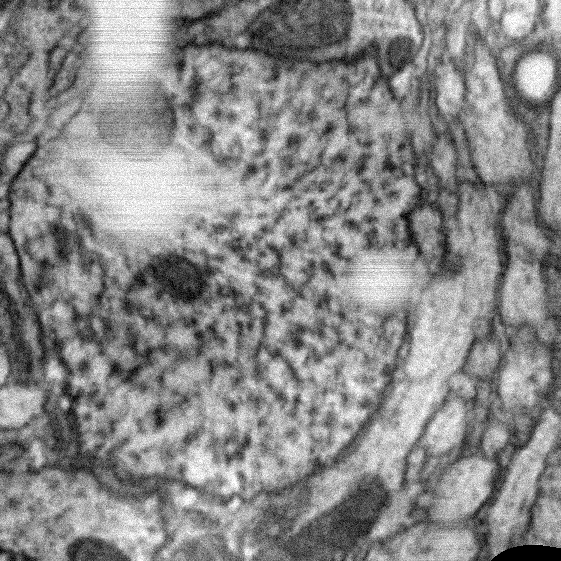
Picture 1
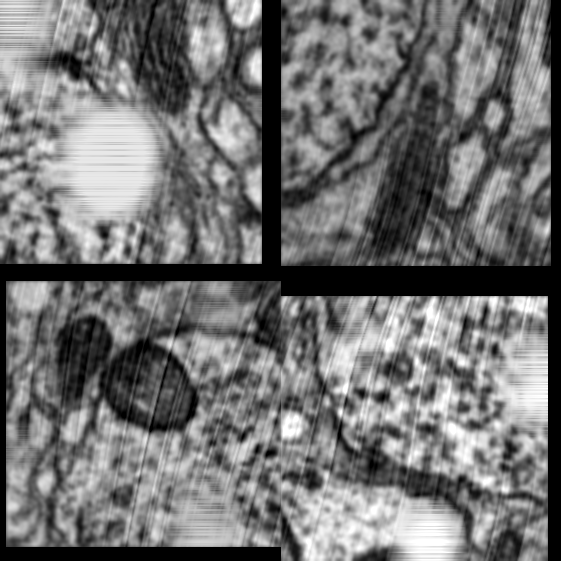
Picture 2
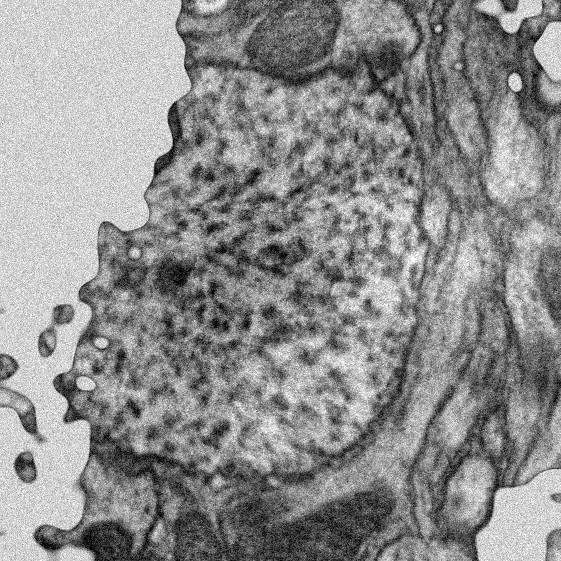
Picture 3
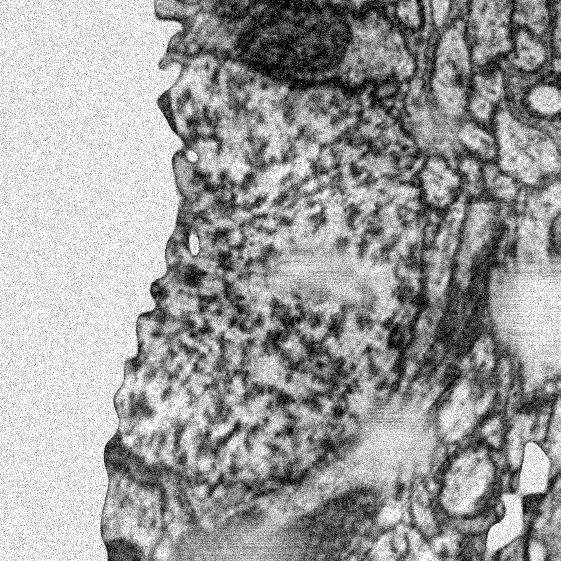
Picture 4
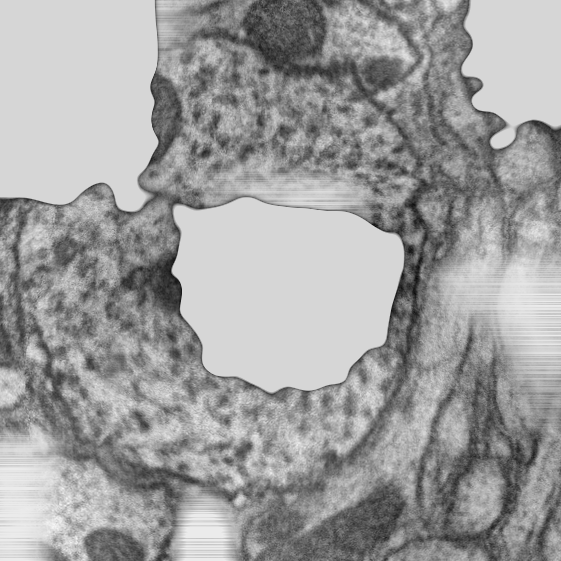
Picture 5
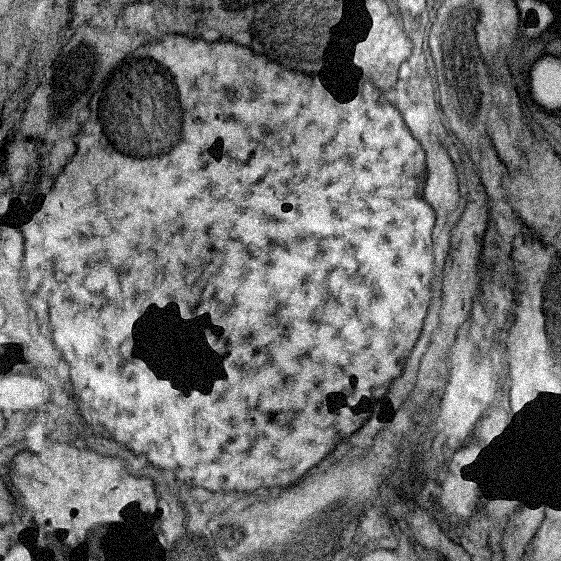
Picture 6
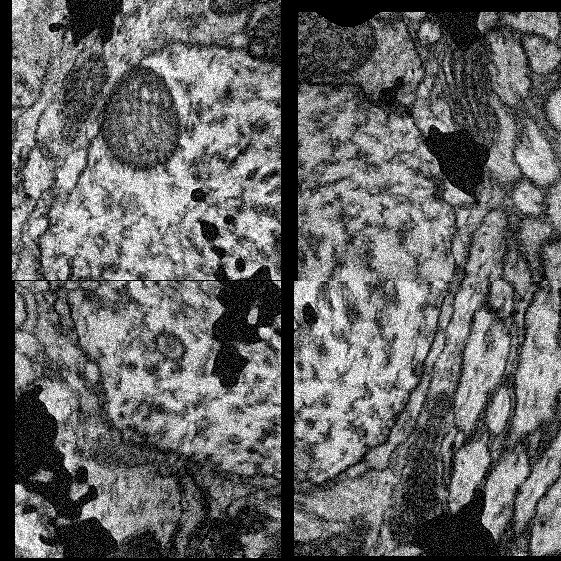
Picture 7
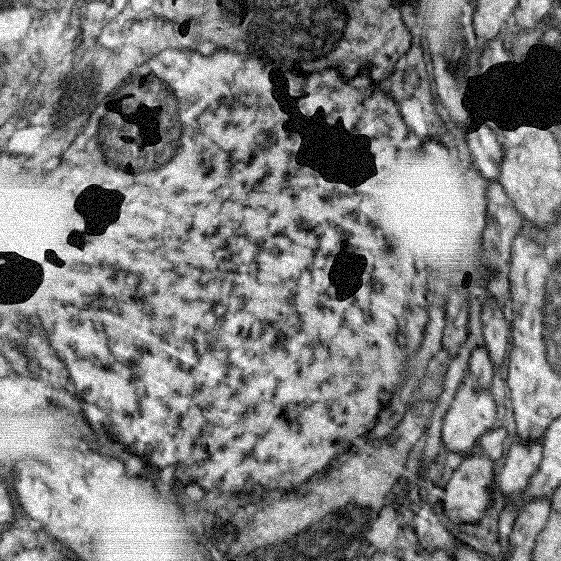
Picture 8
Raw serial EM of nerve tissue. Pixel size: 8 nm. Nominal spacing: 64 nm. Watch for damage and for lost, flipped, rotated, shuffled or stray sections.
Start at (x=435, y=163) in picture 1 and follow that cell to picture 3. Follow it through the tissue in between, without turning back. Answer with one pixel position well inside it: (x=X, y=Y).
(x=458, y=176)

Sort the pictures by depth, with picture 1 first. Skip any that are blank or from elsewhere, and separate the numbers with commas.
1, 5, 3, 4, 8, 6, 7, 2

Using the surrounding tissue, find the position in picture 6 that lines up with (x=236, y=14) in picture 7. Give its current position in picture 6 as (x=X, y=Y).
(x=241, y=12)

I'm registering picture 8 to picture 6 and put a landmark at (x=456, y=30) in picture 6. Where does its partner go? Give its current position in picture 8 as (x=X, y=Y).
(x=455, y=21)

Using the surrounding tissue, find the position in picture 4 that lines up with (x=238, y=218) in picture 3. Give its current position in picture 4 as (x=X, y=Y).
(x=238, y=223)

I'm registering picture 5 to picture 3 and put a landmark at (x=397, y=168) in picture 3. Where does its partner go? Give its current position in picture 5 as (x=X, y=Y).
(x=387, y=161)

